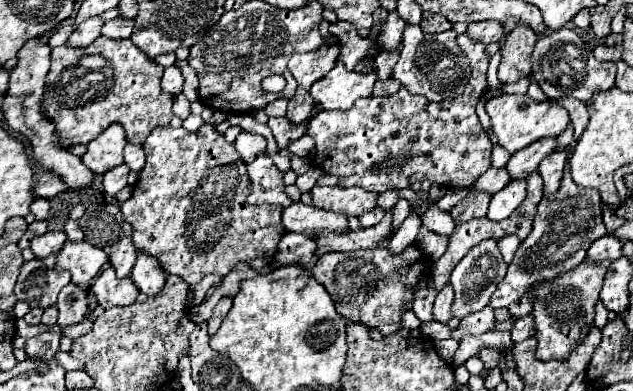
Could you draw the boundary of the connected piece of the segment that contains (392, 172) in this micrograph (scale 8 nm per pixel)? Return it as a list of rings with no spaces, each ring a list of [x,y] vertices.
[[[467,35],[457,37],[457,45],[471,59],[471,79],[465,85],[465,93],[451,101],[433,103],[421,95],[411,95],[405,87],[389,97],[363,97],[349,111],[321,111],[307,123],[306,134],[315,139],[313,165],[321,167],[327,175],[339,179],[339,187],[361,187],[365,191],[383,193],[387,189],[407,189],[415,183],[429,181],[431,185],[461,189],[469,187],[473,179],[483,175],[491,167],[493,143],[487,131],[481,127],[475,113],[479,97],[489,89],[487,85],[487,63],[485,45],[471,41]]]

